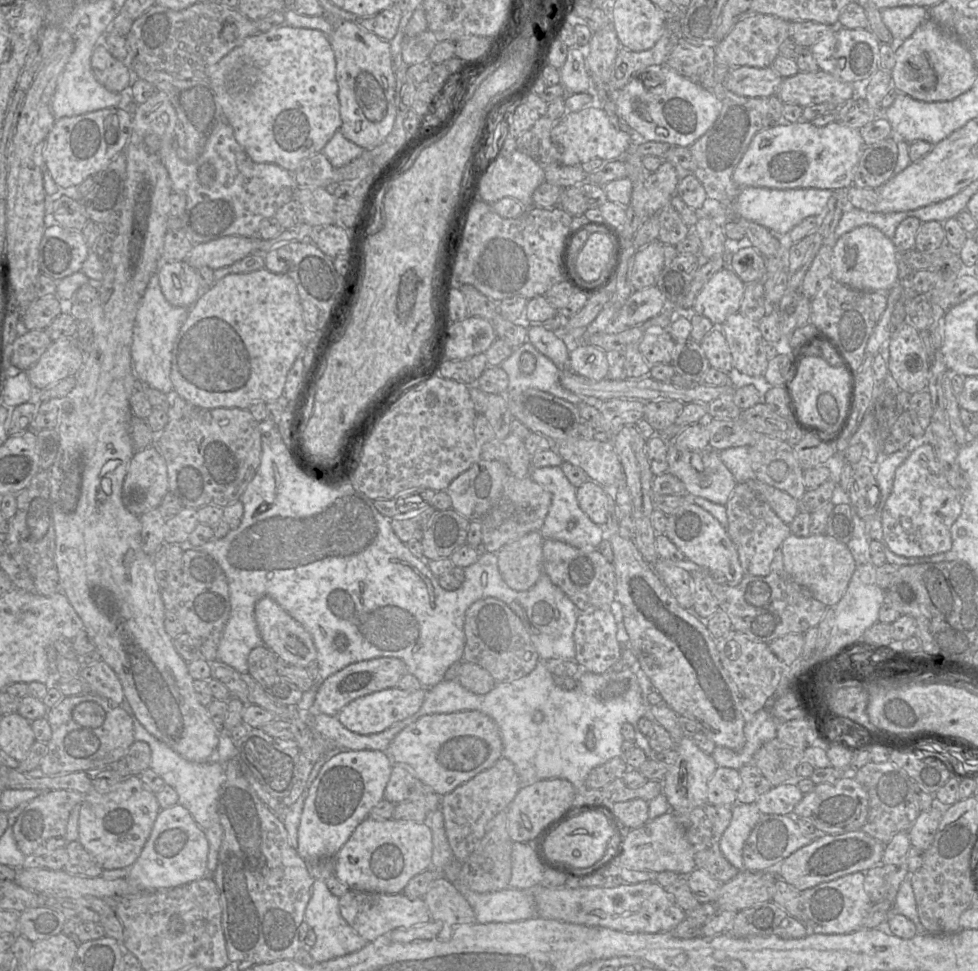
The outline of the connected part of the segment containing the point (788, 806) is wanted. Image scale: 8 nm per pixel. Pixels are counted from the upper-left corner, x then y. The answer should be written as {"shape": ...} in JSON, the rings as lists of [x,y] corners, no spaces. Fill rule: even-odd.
{"shape":[[[795,781],[772,787],[758,797],[755,804],[762,814],[792,815],[804,794]]]}

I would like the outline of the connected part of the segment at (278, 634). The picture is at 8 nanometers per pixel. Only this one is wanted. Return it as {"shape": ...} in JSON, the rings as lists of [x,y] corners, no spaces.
{"shape":[[[271,597],[256,603],[254,616],[263,645],[280,659],[303,668],[316,660],[317,650],[309,632]]]}

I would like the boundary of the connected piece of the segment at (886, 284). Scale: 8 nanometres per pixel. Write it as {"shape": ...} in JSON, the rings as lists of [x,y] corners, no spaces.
{"shape":[[[876,227],[854,228],[833,242],[831,276],[857,290],[889,292],[899,282],[898,250],[893,240]]]}

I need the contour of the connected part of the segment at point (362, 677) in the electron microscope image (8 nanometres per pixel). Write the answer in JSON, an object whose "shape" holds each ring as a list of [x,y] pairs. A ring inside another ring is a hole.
{"shape":[[[379,657],[350,664],[323,681],[316,692],[313,710],[328,716],[337,716],[346,705],[360,697],[396,687],[405,674],[405,663],[394,657]]]}

